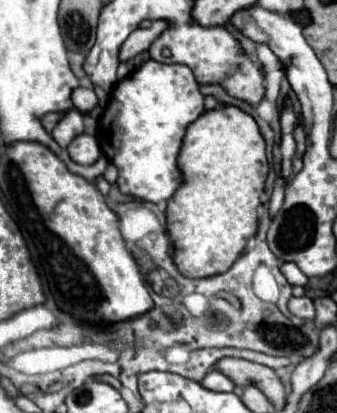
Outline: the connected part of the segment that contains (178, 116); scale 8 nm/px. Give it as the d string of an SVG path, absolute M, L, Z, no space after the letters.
M145 62L125 80L117 82L111 102L99 120L97 140L105 156L119 170L119 190L137 200L163 202L181 182L177 154L187 126L203 114L203 96L193 72L183 64Z

